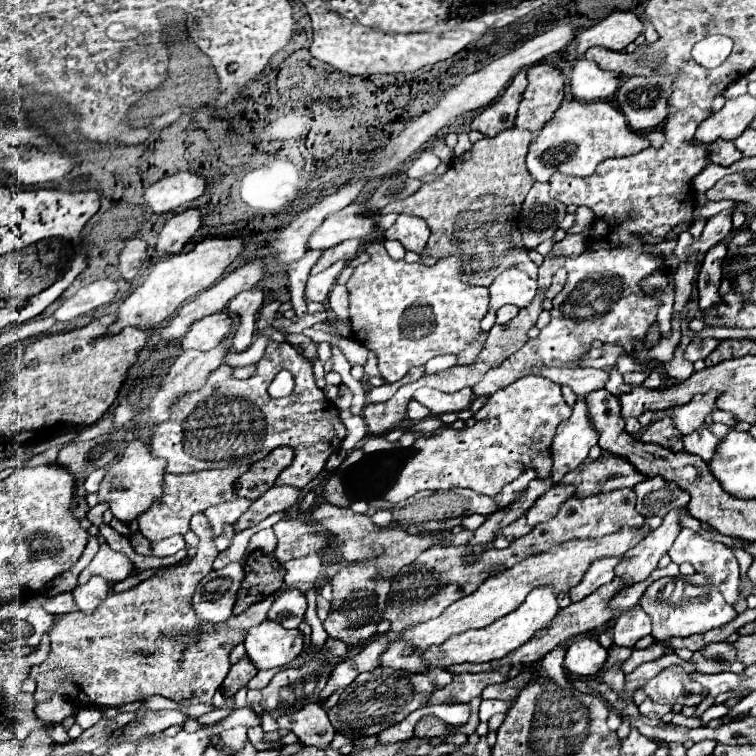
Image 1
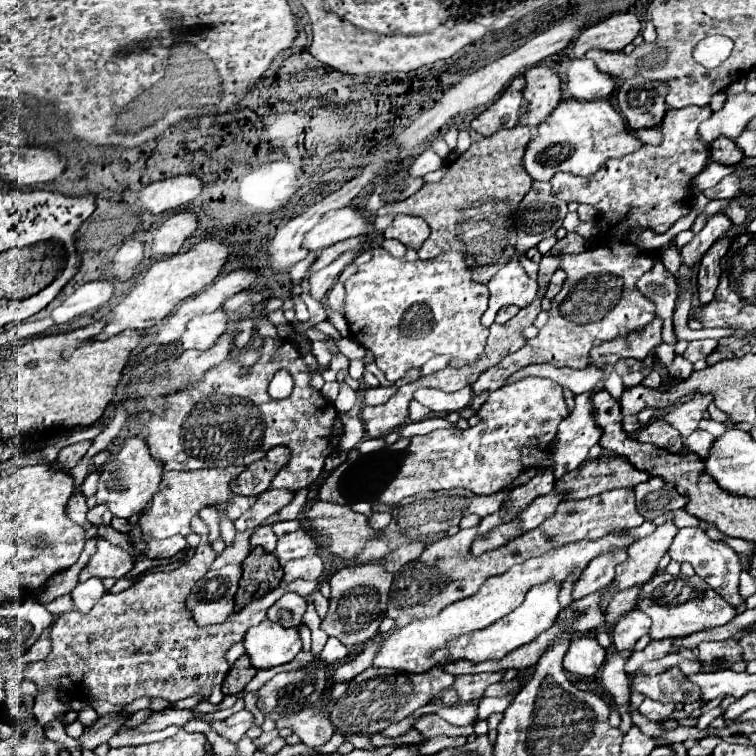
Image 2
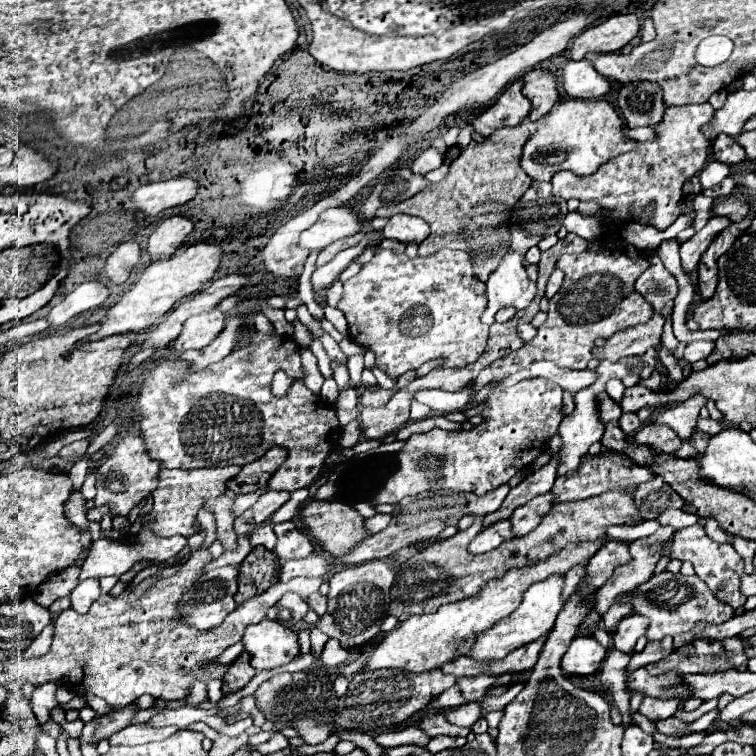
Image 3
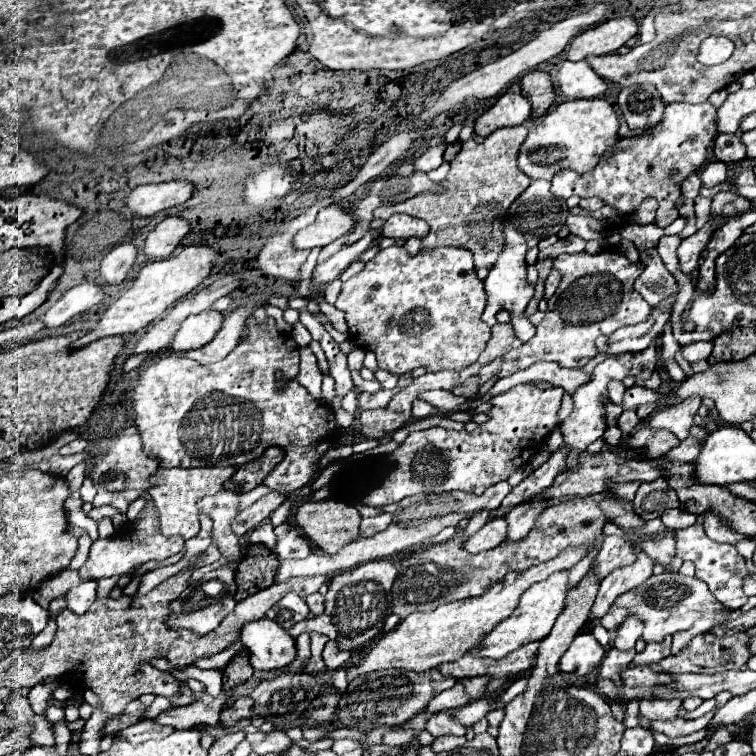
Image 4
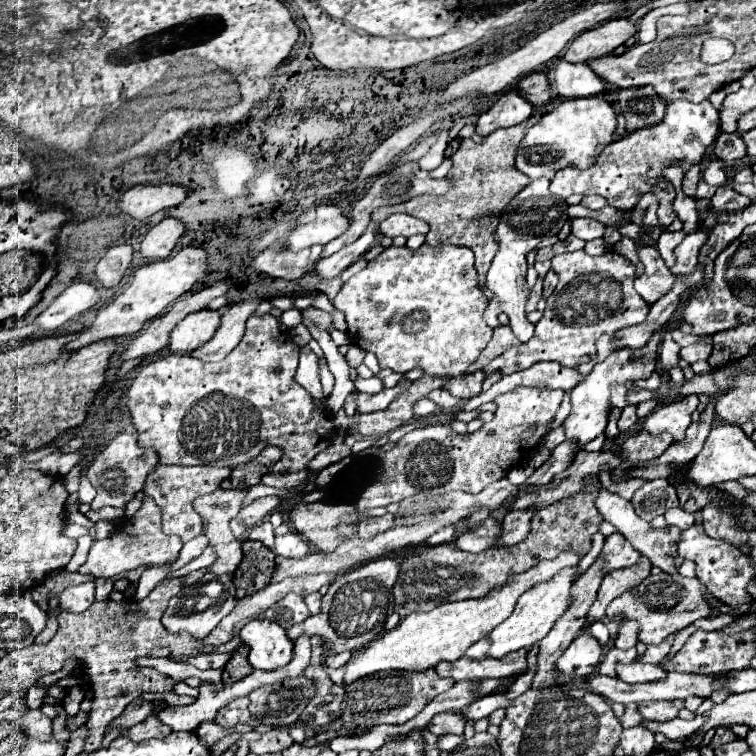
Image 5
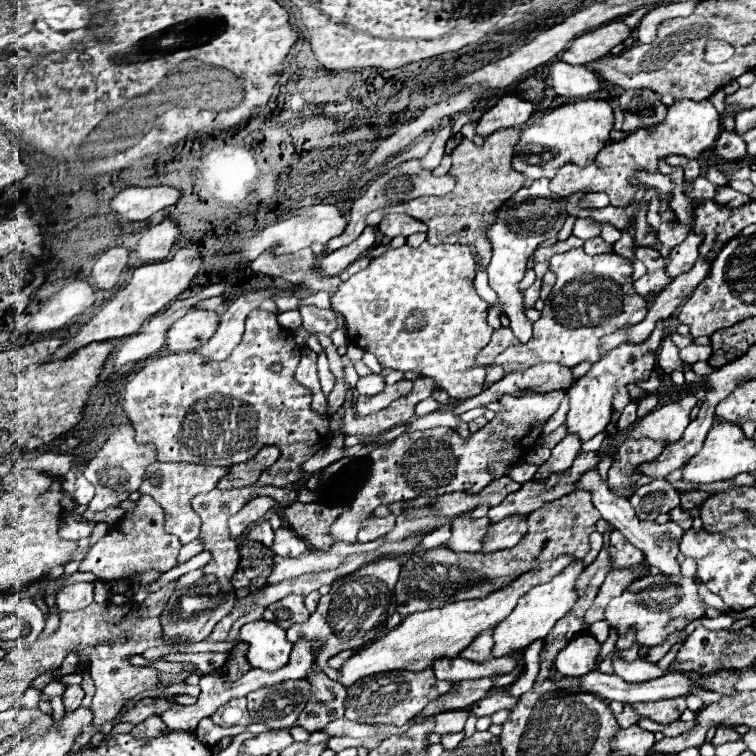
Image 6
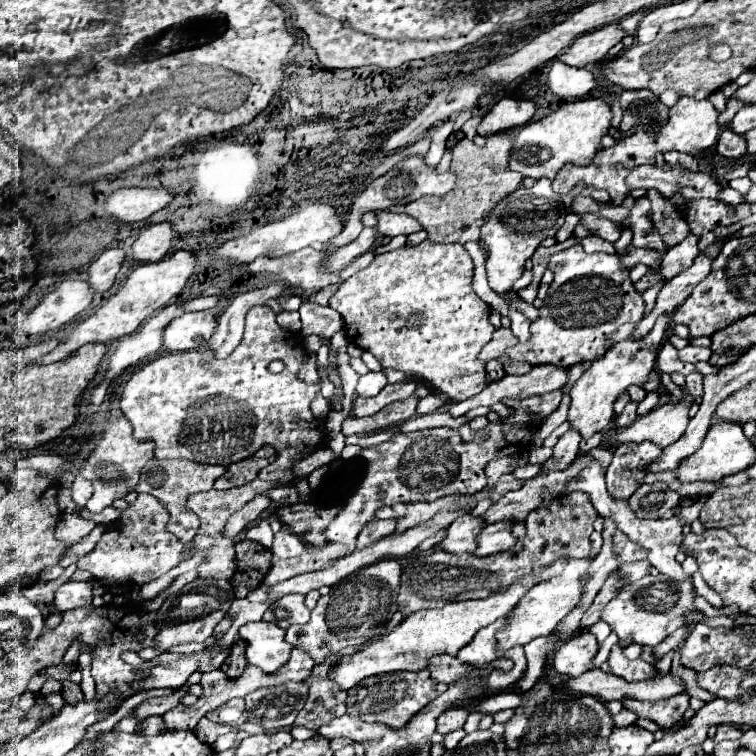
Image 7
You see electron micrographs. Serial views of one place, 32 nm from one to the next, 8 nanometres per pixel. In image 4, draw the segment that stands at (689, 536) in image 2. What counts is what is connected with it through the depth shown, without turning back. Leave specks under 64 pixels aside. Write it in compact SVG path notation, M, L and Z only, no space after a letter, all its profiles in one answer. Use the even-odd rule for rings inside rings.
M694 524L690 528L676 532L676 556L680 556L682 560L694 562L696 576L708 584L710 592L716 596L716 600L726 604L726 608L738 610L746 604L748 596L742 590L742 582L748 576L748 572L746 572L744 558L736 552L736 548L732 544L720 544L720 542L710 540L706 536L702 524Z

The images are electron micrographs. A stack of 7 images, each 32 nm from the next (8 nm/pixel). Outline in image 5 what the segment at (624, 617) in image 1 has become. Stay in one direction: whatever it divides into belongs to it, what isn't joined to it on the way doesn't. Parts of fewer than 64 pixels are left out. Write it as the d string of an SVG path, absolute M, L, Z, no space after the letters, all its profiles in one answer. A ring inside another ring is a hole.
M630 620L628 624L622 624L618 630L618 636L614 640L614 646L620 650L628 650L632 646L636 646L638 642L638 634L640 634L640 624Z

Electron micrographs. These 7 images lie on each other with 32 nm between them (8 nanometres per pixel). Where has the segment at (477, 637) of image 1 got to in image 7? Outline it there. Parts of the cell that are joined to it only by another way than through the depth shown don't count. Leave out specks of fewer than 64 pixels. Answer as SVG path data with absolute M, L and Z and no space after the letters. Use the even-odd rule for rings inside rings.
M568 558L568 566L564 568L564 572L548 582L540 582L534 588L530 588L524 598L516 604L516 608L512 610L512 614L508 616L504 628L500 628L500 632L496 632L496 640L498 640L498 648L500 652L514 648L514 646L526 646L530 640L538 638L538 636L548 636L554 626L578 604L580 596L582 596L582 578L588 570L592 560L588 558Z

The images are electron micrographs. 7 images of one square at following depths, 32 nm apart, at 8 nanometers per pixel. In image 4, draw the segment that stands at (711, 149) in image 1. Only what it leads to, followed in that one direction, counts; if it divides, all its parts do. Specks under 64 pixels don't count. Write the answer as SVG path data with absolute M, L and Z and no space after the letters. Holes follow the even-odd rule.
M718 134L714 140L714 154L720 162L738 162L746 158L746 148L734 134Z

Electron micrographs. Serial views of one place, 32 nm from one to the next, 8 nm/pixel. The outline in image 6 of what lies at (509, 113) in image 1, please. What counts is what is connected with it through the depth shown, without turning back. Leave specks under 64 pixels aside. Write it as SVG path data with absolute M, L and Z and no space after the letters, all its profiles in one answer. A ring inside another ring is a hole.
M506 94L498 100L494 108L482 114L476 126L476 134L480 136L490 136L492 132L500 128L512 128L518 124L528 122L528 118L534 114L534 104L518 98L516 94Z

